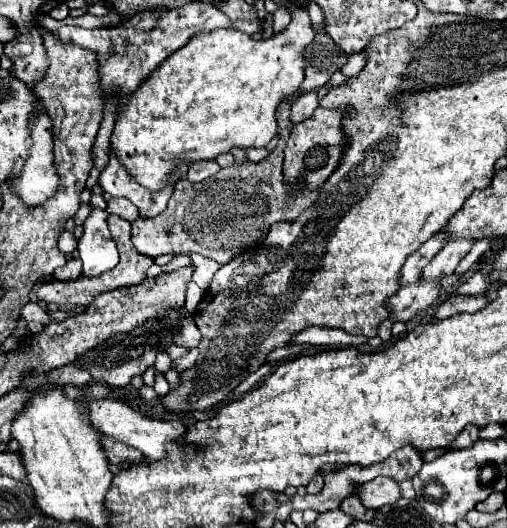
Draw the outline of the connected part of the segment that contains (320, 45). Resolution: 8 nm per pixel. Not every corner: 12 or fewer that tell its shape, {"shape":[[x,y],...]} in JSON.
{"shape":[[328,34],[306,48],[302,92],[320,90],[348,56]]}

